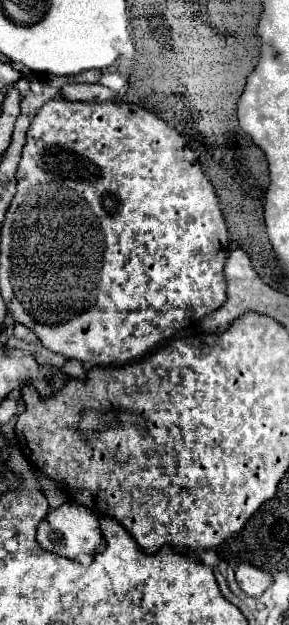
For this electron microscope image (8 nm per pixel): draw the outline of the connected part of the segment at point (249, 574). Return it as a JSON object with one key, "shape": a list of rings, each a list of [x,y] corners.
{"shape":[[[242,562],[236,568],[236,580],[238,586],[248,594],[248,596],[260,596],[270,584],[272,584],[272,576],[256,566],[250,566],[246,562]]]}

